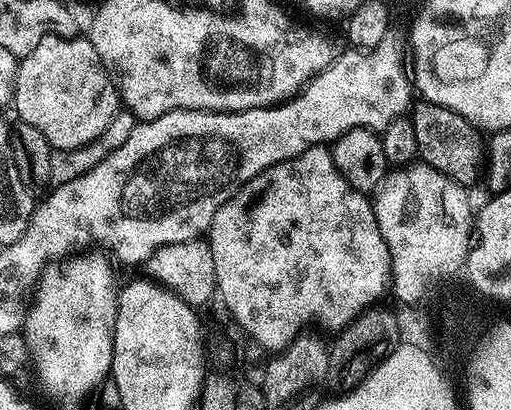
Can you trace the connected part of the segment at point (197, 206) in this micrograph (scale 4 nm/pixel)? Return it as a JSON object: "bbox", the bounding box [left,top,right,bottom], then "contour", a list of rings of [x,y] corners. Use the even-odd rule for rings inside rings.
{"bbox":[46,44,413,266],"contour":[[[384,44],[378,46],[376,50],[369,50],[366,52],[362,52],[354,48],[347,48],[347,51],[345,51],[344,54],[343,51],[336,53],[335,57],[332,58],[331,62],[323,71],[321,71],[321,73],[317,75],[317,77],[310,78],[307,81],[307,85],[304,86],[303,89],[300,90],[294,98],[286,99],[286,101],[284,101],[282,104],[262,106],[261,108],[249,108],[248,110],[174,110],[173,112],[169,112],[168,114],[166,114],[165,116],[161,116],[160,118],[149,118],[140,121],[133,128],[133,132],[129,136],[129,140],[125,140],[125,144],[121,144],[121,148],[117,148],[117,152],[113,152],[112,154],[110,154],[110,156],[103,160],[101,164],[95,166],[94,169],[87,172],[85,176],[78,177],[77,180],[73,180],[72,182],[66,182],[65,184],[61,184],[60,186],[55,186],[54,189],[52,189],[46,196],[51,199],[51,206],[67,206],[67,202],[87,202],[87,226],[91,226],[91,230],[95,230],[95,238],[98,238],[100,242],[107,242],[108,245],[111,245],[111,251],[113,252],[116,263],[123,265],[124,262],[124,264],[127,266],[135,266],[138,264],[138,262],[139,265],[146,263],[147,258],[153,256],[153,254],[163,246],[181,244],[182,242],[188,242],[189,240],[193,240],[194,238],[206,235],[207,231],[211,228],[211,221],[213,220],[213,216],[215,215],[215,213],[217,213],[217,211],[219,211],[220,208],[222,208],[224,204],[230,200],[230,198],[234,198],[235,195],[239,193],[242,187],[246,186],[247,183],[253,181],[253,179],[255,179],[258,174],[264,174],[265,171],[278,165],[279,162],[290,162],[292,158],[298,157],[299,154],[304,154],[304,152],[307,151],[311,146],[334,144],[340,137],[342,137],[343,134],[349,133],[349,131],[351,130],[373,130],[376,132],[382,132],[383,129],[386,128],[386,126],[388,126],[389,124],[393,124],[393,120],[404,117],[404,115],[408,113],[409,107],[413,102],[413,82],[409,77],[408,69],[406,72],[406,70],[403,68],[403,58],[401,55],[399,55],[398,48],[391,45],[392,44]]]}

